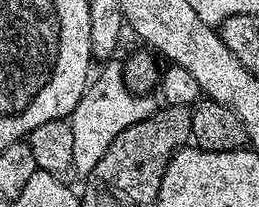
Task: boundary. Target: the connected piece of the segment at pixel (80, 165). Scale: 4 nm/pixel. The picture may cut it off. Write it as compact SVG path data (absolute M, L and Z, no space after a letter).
M117 58L110 59L86 87L84 95L81 96L76 109L69 117L74 135L74 163L73 169L78 177L89 176L95 163L110 148L114 141L127 126L142 121L157 109L153 104L152 95L134 94L125 85L124 63Z

